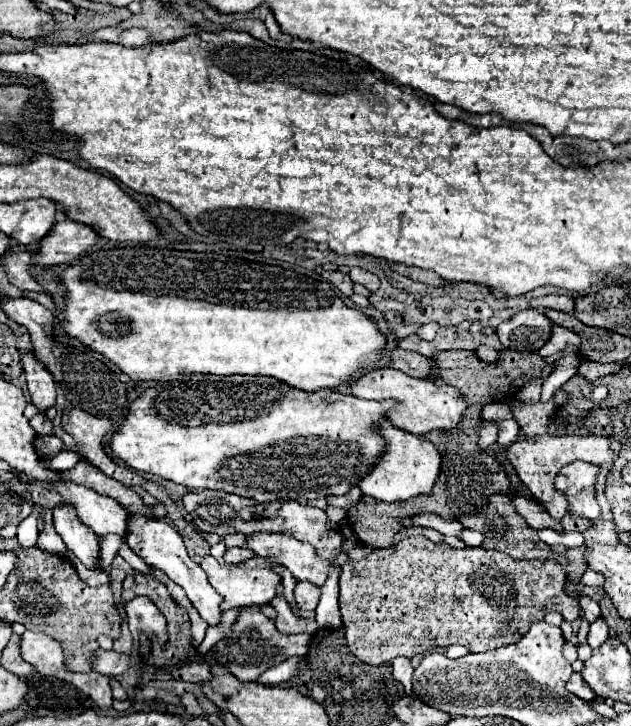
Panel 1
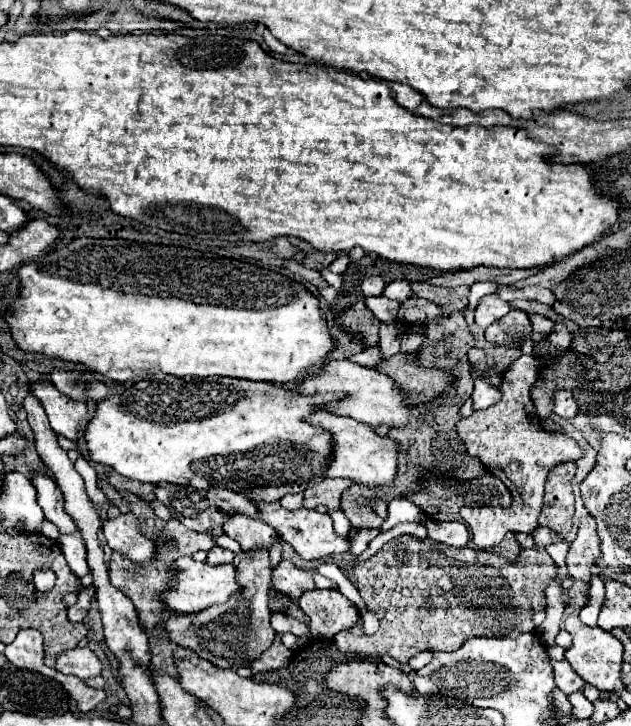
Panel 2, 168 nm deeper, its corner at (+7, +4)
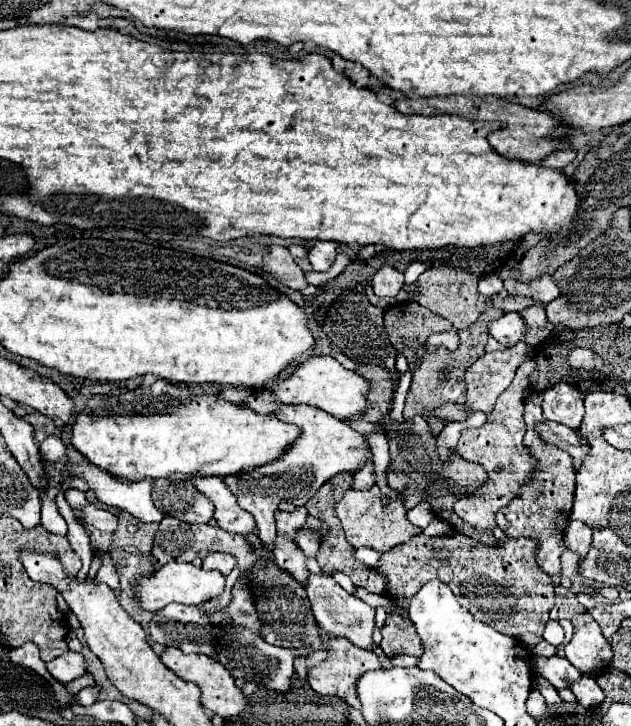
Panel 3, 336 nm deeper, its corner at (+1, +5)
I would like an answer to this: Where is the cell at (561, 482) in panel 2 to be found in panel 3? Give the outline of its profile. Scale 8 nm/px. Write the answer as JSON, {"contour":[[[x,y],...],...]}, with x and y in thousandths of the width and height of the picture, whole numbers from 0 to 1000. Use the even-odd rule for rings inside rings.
{"contour":[[[843,539],[840,547],[830,555],[830,580],[837,585],[837,594],[830,599],[830,613],[837,613],[840,627],[849,632],[849,646],[843,652],[843,660],[830,665],[821,676],[821,685],[811,687],[808,696],[796,698],[792,707],[786,707],[786,720],[789,726],[805,737],[805,740],[834,740],[853,745],[853,762],[849,762],[849,775],[853,781],[878,795],[887,795],[887,764],[897,759],[894,753],[894,729],[903,715],[903,701],[910,690],[910,638],[906,629],[868,610],[859,610],[859,605],[849,599],[846,588],[853,580],[859,580],[859,541]]]}

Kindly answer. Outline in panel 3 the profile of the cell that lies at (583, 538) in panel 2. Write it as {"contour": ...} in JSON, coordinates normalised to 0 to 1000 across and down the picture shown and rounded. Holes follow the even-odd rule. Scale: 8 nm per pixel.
{"contour":[[[919,718],[900,720],[900,729],[894,734],[894,745],[903,759],[913,759],[922,767],[935,756],[935,742],[938,742],[938,734],[932,731],[932,723],[926,723]]]}

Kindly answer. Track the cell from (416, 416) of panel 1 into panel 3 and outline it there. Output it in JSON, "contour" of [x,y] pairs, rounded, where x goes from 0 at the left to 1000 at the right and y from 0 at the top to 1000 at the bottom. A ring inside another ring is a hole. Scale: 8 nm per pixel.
{"contour":[[[498,489],[488,492],[485,497],[479,497],[466,514],[460,519],[453,519],[450,525],[437,525],[428,539],[437,544],[441,552],[456,555],[456,558],[494,558],[504,561],[517,569],[526,569],[536,577],[552,577],[561,572],[571,572],[574,566],[580,566],[583,552],[580,552],[580,541],[583,541],[586,530],[580,528],[580,522],[574,522],[567,514],[545,508],[532,494],[526,494],[523,489]]]}

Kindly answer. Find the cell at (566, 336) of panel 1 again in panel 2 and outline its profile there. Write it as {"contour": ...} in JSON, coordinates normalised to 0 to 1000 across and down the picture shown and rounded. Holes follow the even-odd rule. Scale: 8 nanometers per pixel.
{"contour":[[[840,433],[840,444],[843,444],[843,468],[846,471],[859,471],[862,466],[868,466],[878,452],[875,441],[853,435],[853,433]]]}

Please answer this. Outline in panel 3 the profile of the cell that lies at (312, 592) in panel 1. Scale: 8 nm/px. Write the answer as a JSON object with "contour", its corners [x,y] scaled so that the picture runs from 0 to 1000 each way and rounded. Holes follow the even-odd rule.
{"contour":[[[441,737],[434,745],[434,767],[437,778],[444,778],[450,787],[456,787],[463,795],[472,795],[475,803],[482,803],[482,795],[488,795],[485,784],[485,767],[469,753],[466,742],[456,737]]]}

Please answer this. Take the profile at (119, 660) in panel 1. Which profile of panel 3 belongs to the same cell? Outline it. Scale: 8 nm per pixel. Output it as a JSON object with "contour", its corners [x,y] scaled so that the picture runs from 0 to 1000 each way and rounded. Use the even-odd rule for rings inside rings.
{"contour":[[[105,897],[101,902],[73,913],[73,919],[76,919],[79,930],[95,941],[108,941],[108,938],[136,927],[133,905],[127,899],[117,899],[117,897]]]}

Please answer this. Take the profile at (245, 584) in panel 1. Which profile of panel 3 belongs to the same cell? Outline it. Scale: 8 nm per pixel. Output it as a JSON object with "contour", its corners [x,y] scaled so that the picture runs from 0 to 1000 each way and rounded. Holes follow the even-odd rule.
{"contour":[[[266,775],[244,787],[235,795],[219,795],[216,806],[209,809],[219,833],[231,842],[250,842],[266,831],[288,831],[288,833],[317,833],[330,822],[342,822],[355,811],[355,795],[342,787],[323,787],[320,781],[307,781],[301,775]]]}

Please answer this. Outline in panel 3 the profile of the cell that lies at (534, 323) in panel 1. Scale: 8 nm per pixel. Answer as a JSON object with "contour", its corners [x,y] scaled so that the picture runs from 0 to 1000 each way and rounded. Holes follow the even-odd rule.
{"contour":[[[799,431],[792,439],[773,445],[773,461],[799,478],[811,478],[830,464],[830,439],[821,431]]]}

